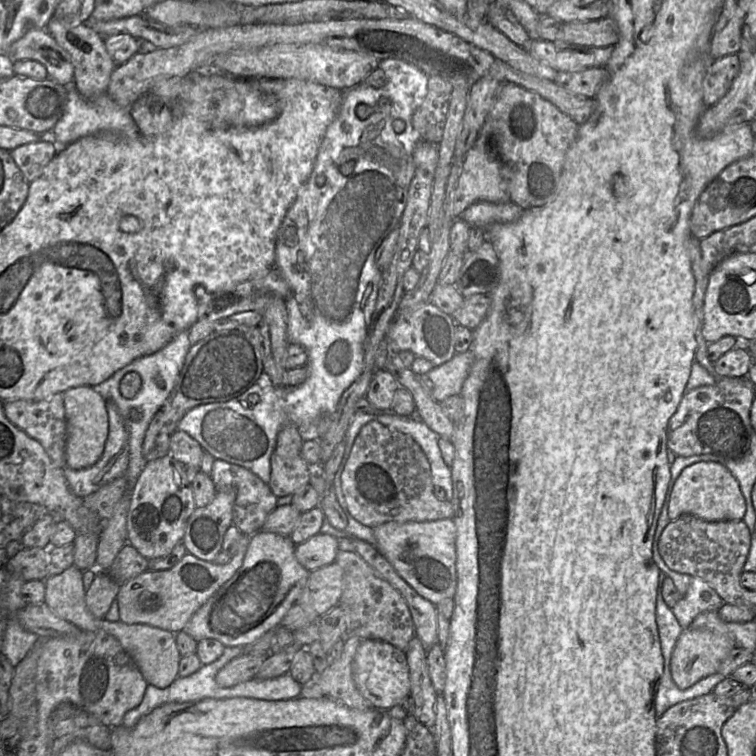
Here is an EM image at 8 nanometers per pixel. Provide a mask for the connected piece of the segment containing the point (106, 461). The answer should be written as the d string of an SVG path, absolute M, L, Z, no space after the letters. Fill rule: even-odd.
M106 400L106 408L108 435L100 459L94 465L79 470L63 466L69 488L79 497L94 493L114 479L125 476L129 464L128 432L117 406Z

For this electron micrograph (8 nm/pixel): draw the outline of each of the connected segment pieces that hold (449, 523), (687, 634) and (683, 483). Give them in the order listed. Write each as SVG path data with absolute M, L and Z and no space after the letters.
M450 518L423 522L386 522L374 528L377 550L389 561L401 576L420 596L438 604L445 598L453 598L456 592L456 535L455 523Z
M684 629L673 650L670 668L674 683L681 690L693 686L704 677L718 673L721 663L736 647L732 636L710 631L708 629Z
M698 462L683 469L674 484L668 508L671 521L682 515L692 515L710 522L737 521L743 520L745 512L746 502L738 481L717 462Z

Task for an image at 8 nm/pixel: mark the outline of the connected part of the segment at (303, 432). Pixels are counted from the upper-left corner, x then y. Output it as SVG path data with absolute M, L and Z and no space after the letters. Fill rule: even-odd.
M385 58L380 60L379 69L383 70L386 77L386 84L376 88L365 83L358 84L354 88L343 91L342 103L338 114L328 126L325 136L321 142L313 170L307 181L301 186L296 199L287 210L285 217L280 224L276 234L275 244L275 268L278 269L290 287L290 297L285 301L287 311L287 337L290 343L303 346L307 351L306 367L308 376L306 380L298 386L275 387L271 384L253 384L241 395L226 402L216 402L202 404L188 411L178 423L178 429L186 432L194 438L202 449L213 456L214 459L223 460L230 464L241 466L253 472L266 484L270 481L271 465L270 458L276 448L277 434L287 423L294 424L303 439L316 439L317 420L323 415L333 414L343 392L356 380L362 370L364 360L364 344L367 338L368 327L375 309L378 290L381 283L382 271L376 263L376 253L384 239L399 226L403 212L408 200L408 190L415 173L415 163L413 151L421 140L420 134L416 131L412 123L415 109L419 107L428 91L428 79L424 71L415 65L395 58ZM360 104L372 107L373 111L366 119L361 119L356 113L357 106ZM403 121L405 124L402 132L395 132L393 122Z

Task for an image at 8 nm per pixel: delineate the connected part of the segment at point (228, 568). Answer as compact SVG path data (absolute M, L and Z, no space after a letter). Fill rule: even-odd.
M243 534L237 553L224 565L218 565L186 553L170 569L146 570L136 577L121 583L116 596L121 622L127 624L147 624L174 634L183 630L192 615L226 581L228 581L243 563L249 542L249 535Z

